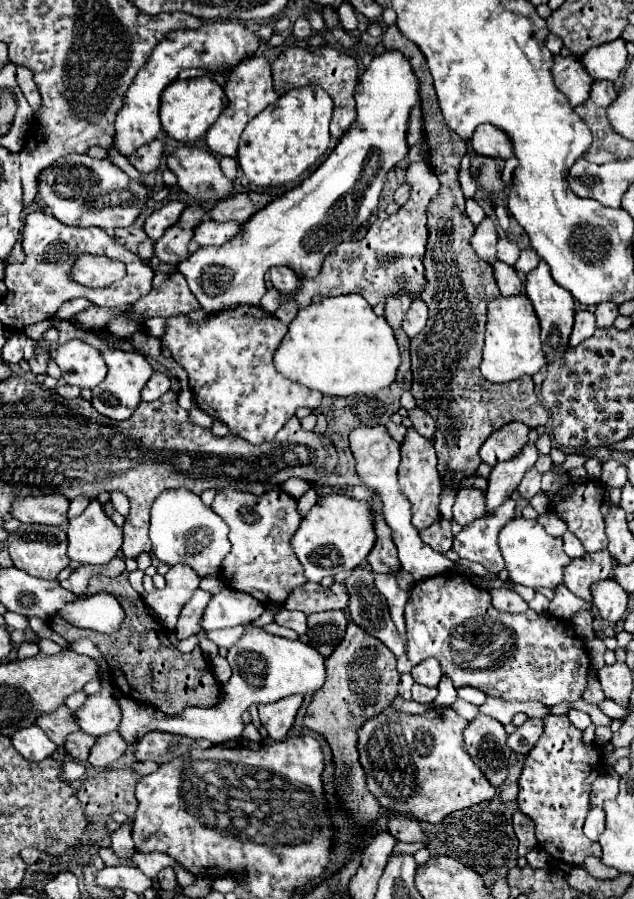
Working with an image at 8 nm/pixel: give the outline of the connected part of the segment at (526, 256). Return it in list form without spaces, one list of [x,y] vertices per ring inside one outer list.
[[[524,250],[520,254],[520,258],[518,258],[518,262],[514,264],[514,268],[518,272],[522,272],[522,274],[528,274],[538,266],[538,262],[540,262],[540,258],[538,258],[538,254],[534,250]]]

